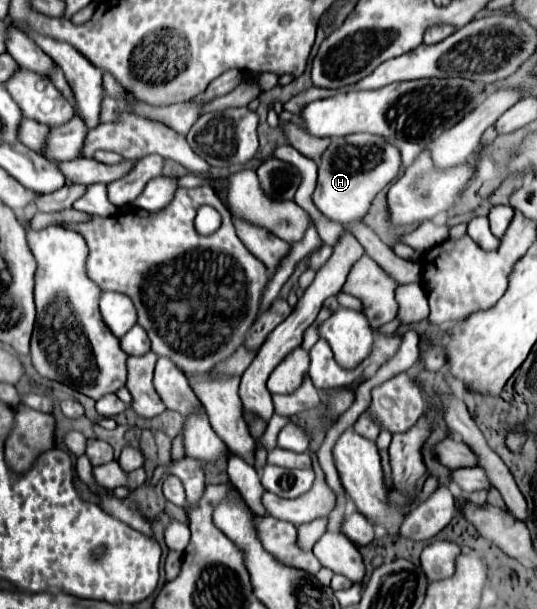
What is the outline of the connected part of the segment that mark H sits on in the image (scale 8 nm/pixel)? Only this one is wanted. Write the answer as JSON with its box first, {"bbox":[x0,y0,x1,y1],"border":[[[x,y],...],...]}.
{"bbox":[313,133,401,225],"border":[[[353,133],[347,137],[337,137],[321,155],[319,179],[313,191],[313,203],[331,221],[343,225],[359,221],[367,213],[373,197],[397,177],[399,167],[401,167],[399,149],[383,141],[383,137],[379,135]]]}

